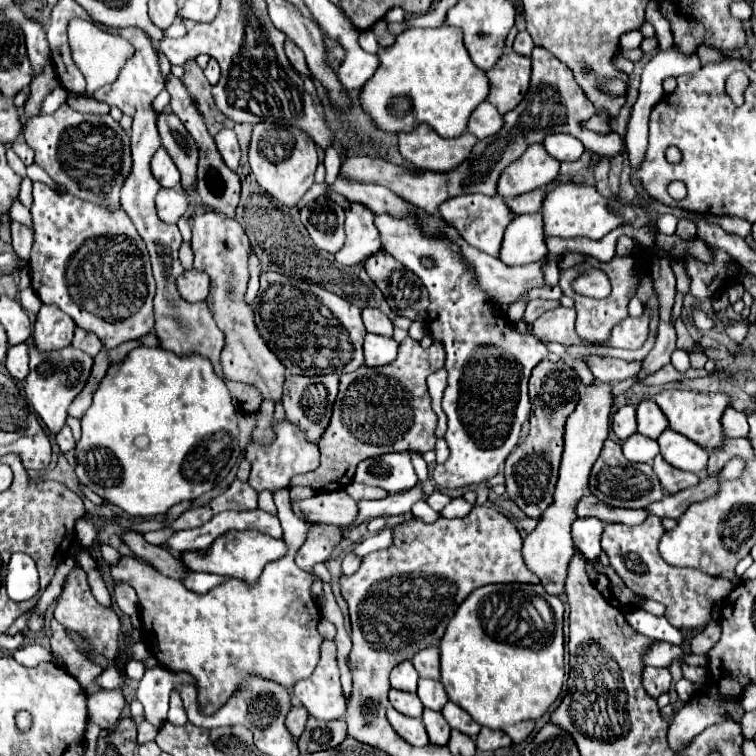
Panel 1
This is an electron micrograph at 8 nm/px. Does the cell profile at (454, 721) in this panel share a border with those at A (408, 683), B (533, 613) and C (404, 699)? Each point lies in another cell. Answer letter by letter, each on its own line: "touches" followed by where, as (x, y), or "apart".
A: apart
B: touches (466, 712)
C: apart

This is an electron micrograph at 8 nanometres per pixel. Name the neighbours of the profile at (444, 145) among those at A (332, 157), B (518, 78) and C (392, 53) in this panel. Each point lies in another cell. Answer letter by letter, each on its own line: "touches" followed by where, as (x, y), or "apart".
A: apart
B: apart
C: touches (438, 133)

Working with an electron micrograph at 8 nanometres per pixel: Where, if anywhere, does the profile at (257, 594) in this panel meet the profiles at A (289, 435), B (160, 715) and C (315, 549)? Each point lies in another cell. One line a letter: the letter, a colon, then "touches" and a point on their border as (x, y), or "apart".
A: touches (280, 488)
B: touches (189, 675)
C: touches (299, 551)

